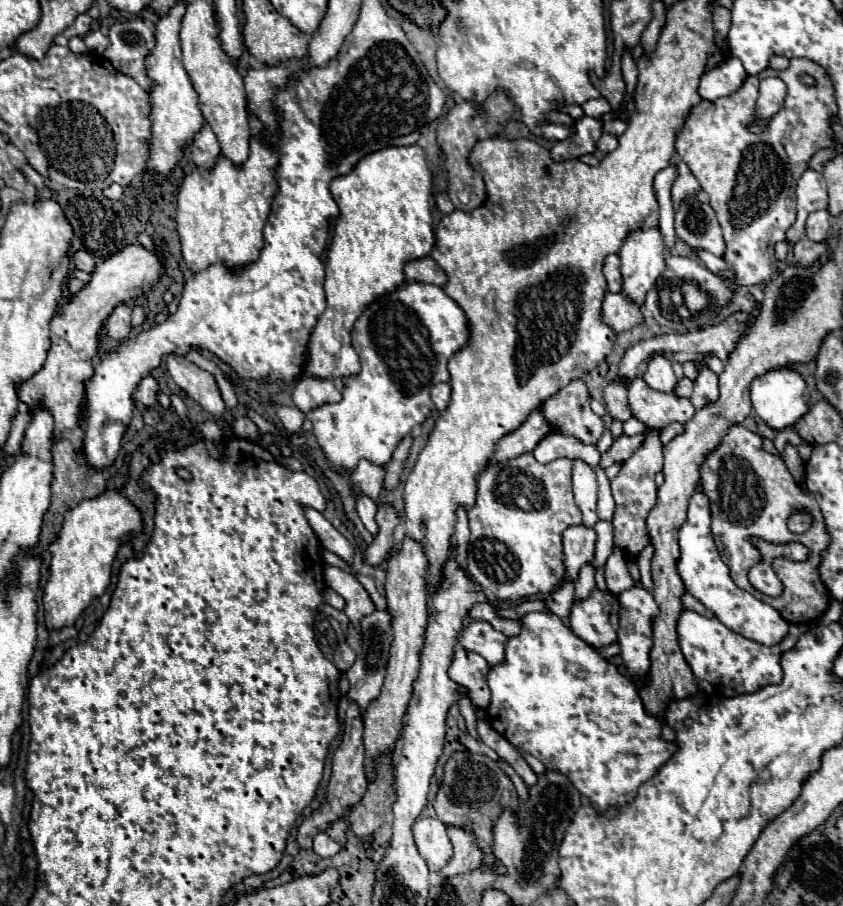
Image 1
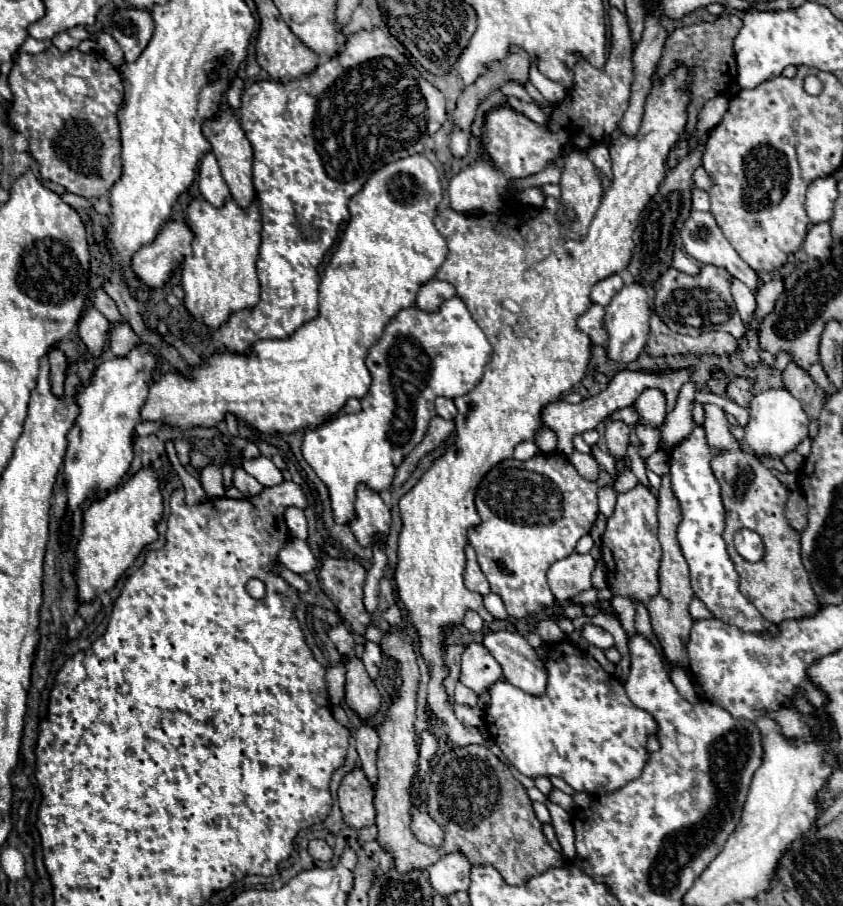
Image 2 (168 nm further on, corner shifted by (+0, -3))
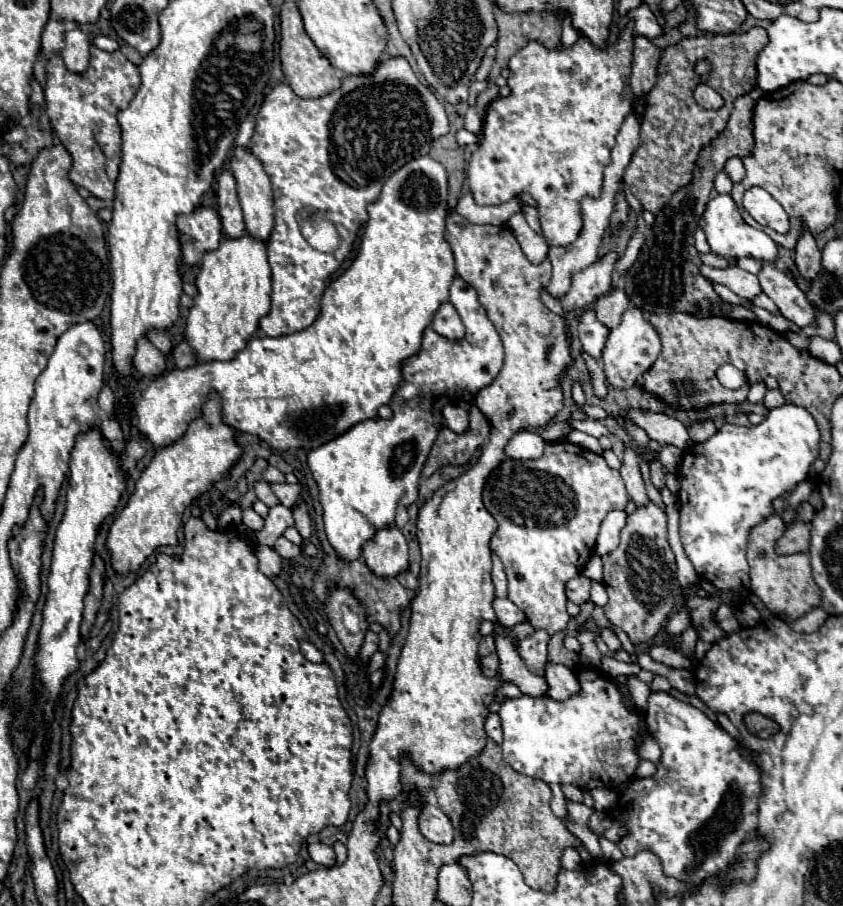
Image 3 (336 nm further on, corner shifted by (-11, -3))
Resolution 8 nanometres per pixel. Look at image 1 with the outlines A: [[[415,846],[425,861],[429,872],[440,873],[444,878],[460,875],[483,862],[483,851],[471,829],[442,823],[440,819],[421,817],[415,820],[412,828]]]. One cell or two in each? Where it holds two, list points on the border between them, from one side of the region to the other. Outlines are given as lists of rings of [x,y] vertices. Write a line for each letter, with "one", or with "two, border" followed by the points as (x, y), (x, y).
A: two, border (447, 825), (445, 827), (452, 845), (452, 856), (440, 869), (440, 872)

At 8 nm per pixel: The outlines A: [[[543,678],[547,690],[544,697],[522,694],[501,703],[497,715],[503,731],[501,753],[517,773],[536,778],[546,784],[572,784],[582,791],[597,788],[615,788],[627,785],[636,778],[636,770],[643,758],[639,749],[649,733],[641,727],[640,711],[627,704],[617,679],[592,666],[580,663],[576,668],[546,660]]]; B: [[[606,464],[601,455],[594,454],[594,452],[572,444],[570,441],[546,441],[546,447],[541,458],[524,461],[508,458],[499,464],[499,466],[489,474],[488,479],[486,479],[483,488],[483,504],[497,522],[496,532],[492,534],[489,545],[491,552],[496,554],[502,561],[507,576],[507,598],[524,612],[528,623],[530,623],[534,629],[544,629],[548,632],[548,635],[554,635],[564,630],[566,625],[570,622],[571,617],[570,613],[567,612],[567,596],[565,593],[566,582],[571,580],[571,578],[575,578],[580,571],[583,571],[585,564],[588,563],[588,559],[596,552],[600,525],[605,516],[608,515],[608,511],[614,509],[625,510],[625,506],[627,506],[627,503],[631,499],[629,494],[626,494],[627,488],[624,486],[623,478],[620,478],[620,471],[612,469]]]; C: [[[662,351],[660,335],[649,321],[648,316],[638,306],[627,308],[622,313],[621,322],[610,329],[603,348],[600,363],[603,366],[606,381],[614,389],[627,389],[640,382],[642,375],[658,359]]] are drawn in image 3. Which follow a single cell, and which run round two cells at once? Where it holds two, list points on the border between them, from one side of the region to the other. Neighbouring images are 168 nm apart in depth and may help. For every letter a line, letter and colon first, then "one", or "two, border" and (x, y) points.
A: two, border (574, 668), (578, 684), (576, 691), (562, 700), (556, 700), (544, 695)
B: one
C: one

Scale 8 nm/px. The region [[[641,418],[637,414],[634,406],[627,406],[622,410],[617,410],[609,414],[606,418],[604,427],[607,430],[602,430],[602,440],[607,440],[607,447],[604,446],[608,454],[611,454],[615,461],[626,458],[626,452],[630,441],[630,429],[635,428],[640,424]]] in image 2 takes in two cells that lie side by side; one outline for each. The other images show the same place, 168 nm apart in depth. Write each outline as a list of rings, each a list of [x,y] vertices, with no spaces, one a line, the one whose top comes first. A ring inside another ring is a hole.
[[[627,406],[622,410],[617,410],[607,416],[606,421],[620,421],[630,425],[631,428],[635,428],[636,425],[640,424],[641,418],[637,414],[634,406]]]
[[[606,421],[604,427],[607,430],[602,430],[602,440],[607,440],[607,447],[604,446],[608,454],[611,454],[615,461],[626,458],[626,452],[630,441],[630,425],[620,421]]]

